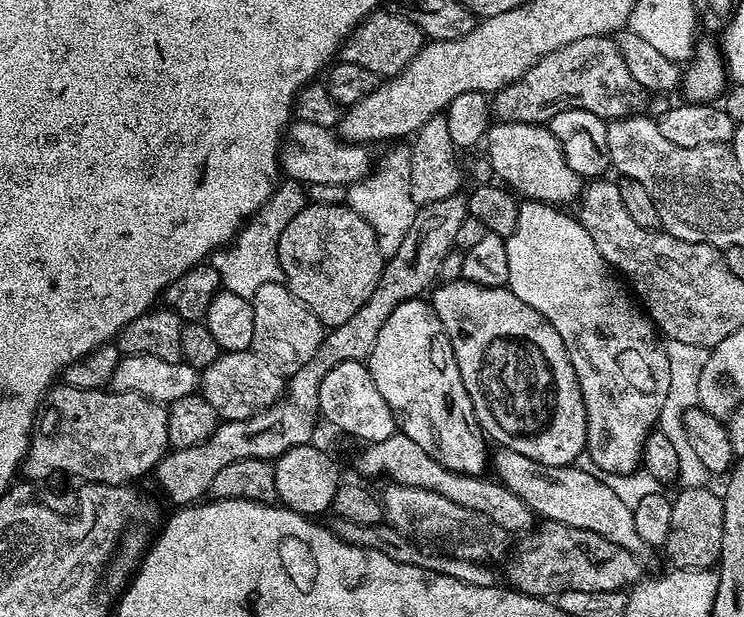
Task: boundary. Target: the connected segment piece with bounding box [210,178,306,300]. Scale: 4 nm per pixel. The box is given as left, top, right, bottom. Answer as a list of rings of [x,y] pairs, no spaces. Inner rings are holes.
[[[287,178],[277,183],[272,197],[253,216],[248,217],[247,224],[241,227],[236,239],[211,257],[210,262],[218,270],[220,287],[223,291],[251,300],[258,286],[266,286],[266,282],[279,284],[283,281],[280,256],[276,253],[277,241],[282,230],[290,226],[290,220],[294,218],[294,214],[298,214],[304,208],[305,203],[305,185]]]

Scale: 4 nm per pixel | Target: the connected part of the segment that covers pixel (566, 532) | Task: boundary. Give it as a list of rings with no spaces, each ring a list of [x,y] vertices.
[[[541,523],[541,528],[533,531],[528,540],[507,561],[508,580],[515,591],[523,592],[525,596],[552,598],[566,590],[582,590],[583,592],[619,592],[627,589],[641,580],[645,575],[641,557],[635,556],[630,550],[602,538],[602,534],[594,534],[590,530],[578,530],[565,524]]]

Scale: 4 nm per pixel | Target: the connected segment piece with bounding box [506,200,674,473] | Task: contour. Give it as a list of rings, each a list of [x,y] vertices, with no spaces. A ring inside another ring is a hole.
[[[524,200],[519,205],[514,234],[506,238],[506,258],[509,259],[510,269],[506,287],[522,298],[526,306],[534,306],[534,310],[538,310],[542,318],[546,318],[550,326],[562,334],[562,342],[574,366],[586,406],[587,459],[592,459],[601,473],[639,469],[648,433],[657,427],[656,419],[674,384],[661,337],[652,321],[638,307],[629,289],[618,279],[617,273],[608,267],[589,231],[575,215],[570,216],[557,205],[540,200]]]

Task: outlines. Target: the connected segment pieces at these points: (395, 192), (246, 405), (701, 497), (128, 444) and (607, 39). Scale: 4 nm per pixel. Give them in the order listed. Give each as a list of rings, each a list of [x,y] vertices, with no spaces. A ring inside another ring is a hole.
[[[407,147],[396,148],[384,156],[384,161],[377,163],[372,171],[358,183],[348,189],[348,207],[359,216],[366,218],[380,243],[380,253],[384,257],[393,256],[406,238],[404,228],[410,230],[408,220],[414,222],[418,205],[410,198],[410,151]]]
[[[221,351],[220,357],[200,372],[198,392],[206,402],[210,402],[210,406],[214,406],[221,421],[245,420],[265,412],[285,395],[286,380],[279,375],[283,376],[263,356],[257,356],[255,351]]]
[[[684,488],[674,496],[670,514],[670,534],[664,539],[662,552],[668,555],[669,565],[678,568],[699,568],[708,570],[719,561],[722,550],[722,522],[724,521],[724,501],[719,491],[711,492],[708,488]]]
[[[60,382],[49,388],[38,413],[32,444],[24,455],[22,472],[29,481],[41,482],[55,472],[69,472],[80,482],[89,484],[131,485],[132,480],[153,471],[169,451],[168,409],[150,398],[142,398],[133,392],[111,390],[82,390]]]
[[[591,36],[578,38],[578,42],[570,42],[542,58],[522,78],[495,93],[490,108],[497,121],[526,122],[527,124],[547,125],[554,114],[562,114],[562,110],[590,110],[590,114],[598,114],[606,122],[621,120],[627,116],[639,116],[650,100],[649,93],[638,82],[634,82],[634,74],[630,74],[626,66],[626,58],[618,50],[612,36]]]

